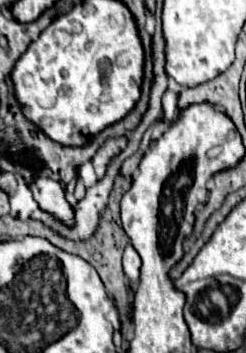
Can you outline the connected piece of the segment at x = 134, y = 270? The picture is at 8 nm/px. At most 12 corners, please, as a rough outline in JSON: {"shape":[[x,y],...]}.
{"shape":[[127,245],[123,253],[123,273],[129,289],[137,285],[139,259],[137,251]]}

